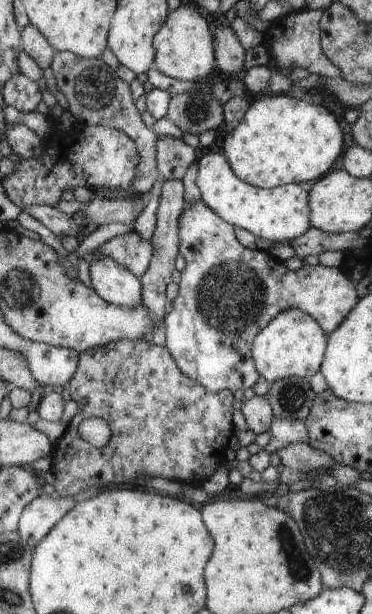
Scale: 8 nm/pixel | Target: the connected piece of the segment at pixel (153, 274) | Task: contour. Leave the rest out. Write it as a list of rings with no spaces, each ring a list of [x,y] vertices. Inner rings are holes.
[[[165,179],[161,184],[159,206],[156,213],[156,228],[151,238],[155,252],[150,260],[150,266],[147,267],[146,274],[139,277],[143,288],[142,303],[150,309],[151,316],[154,317],[158,325],[163,321],[170,303],[166,297],[166,288],[172,281],[171,274],[175,270],[175,260],[177,260],[178,254],[178,218],[184,209],[184,184],[182,179]]]

